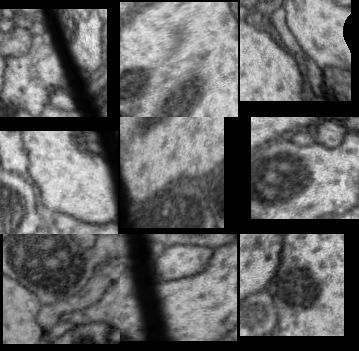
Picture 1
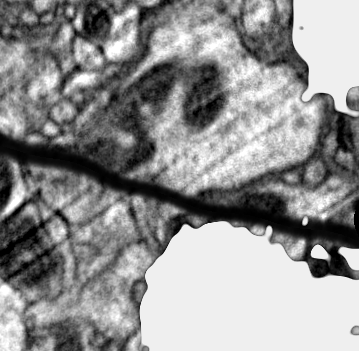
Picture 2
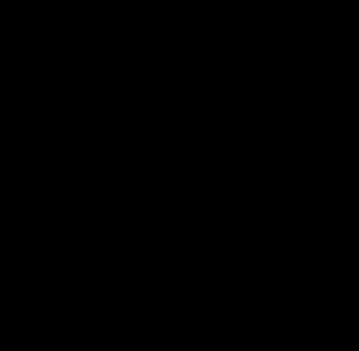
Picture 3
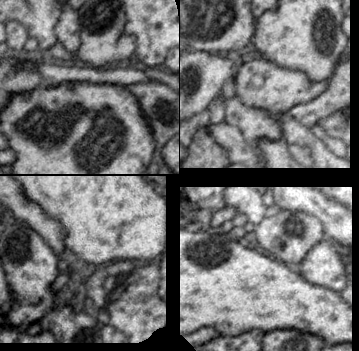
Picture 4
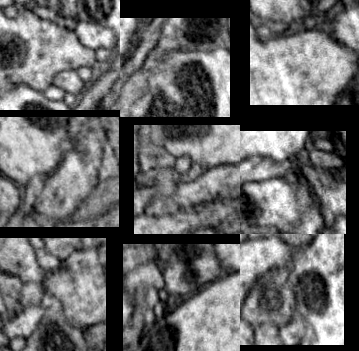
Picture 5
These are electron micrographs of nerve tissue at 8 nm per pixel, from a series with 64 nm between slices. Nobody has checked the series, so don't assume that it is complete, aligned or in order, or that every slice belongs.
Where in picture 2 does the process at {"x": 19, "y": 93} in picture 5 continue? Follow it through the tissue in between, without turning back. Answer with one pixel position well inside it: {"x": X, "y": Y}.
{"x": 201, "y": 113}

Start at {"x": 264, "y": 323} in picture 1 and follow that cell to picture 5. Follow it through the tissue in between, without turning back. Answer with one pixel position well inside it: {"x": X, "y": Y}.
{"x": 272, "y": 300}

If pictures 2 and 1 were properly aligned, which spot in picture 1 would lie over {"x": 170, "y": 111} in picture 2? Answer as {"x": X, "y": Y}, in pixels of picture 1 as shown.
{"x": 151, "y": 108}

